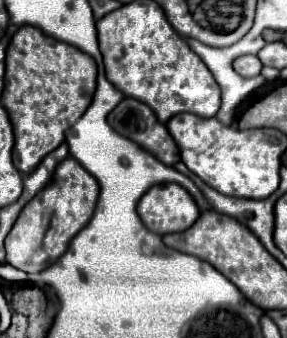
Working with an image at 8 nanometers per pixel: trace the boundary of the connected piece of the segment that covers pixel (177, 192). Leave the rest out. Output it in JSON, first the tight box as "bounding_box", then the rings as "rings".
{"bounding_box":[138,183,200,235],"rings":[[[178,183],[150,187],[140,203],[138,215],[146,229],[158,235],[186,231],[200,215],[192,195]]]}

